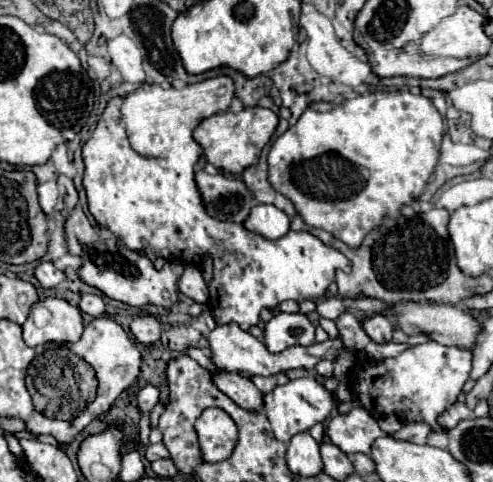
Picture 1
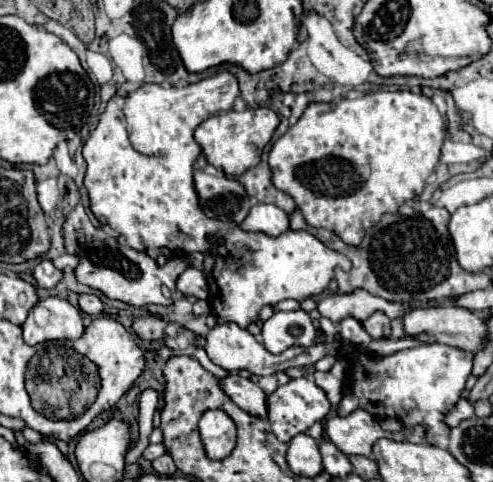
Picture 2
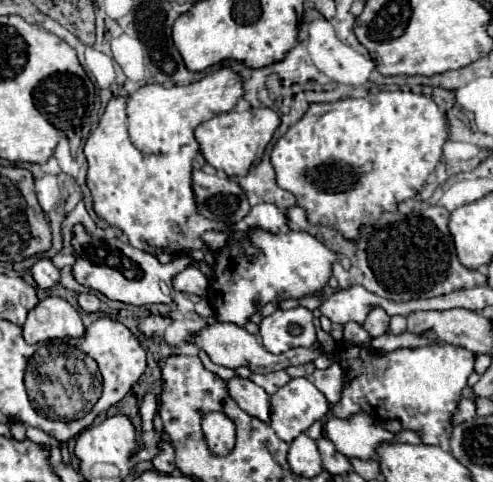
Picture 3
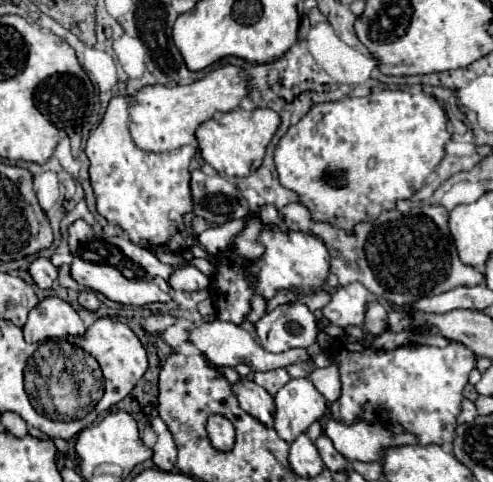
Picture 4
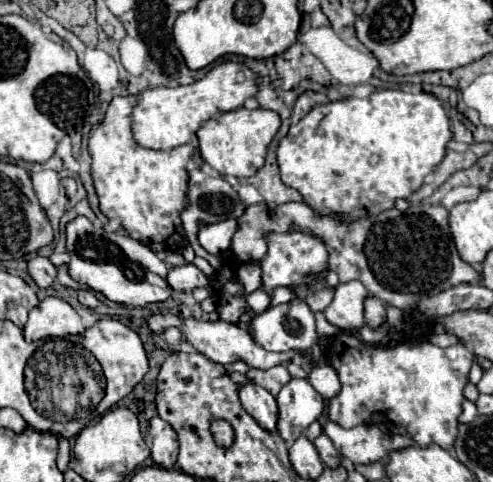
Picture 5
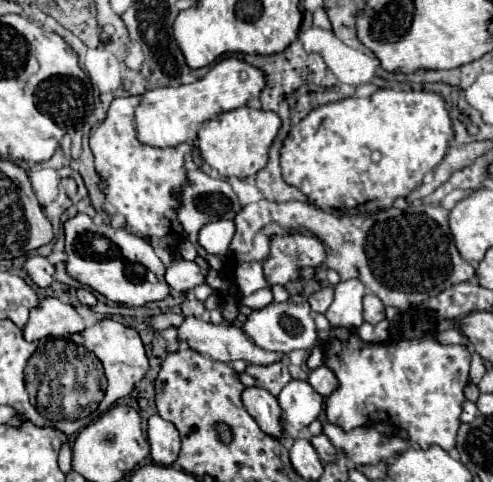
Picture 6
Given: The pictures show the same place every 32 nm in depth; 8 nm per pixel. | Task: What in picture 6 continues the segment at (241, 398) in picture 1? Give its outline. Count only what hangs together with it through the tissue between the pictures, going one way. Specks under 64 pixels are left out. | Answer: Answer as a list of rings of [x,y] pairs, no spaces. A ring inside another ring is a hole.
[[[248,386],[242,390],[242,402],[248,414],[258,422],[258,426],[276,438],[282,438],[282,426],[280,426],[280,406],[278,400],[260,386]]]

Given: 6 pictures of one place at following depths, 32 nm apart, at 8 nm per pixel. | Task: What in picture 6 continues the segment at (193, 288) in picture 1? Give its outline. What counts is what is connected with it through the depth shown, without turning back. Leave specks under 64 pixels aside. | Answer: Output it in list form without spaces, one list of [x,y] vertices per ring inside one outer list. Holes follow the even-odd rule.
[[[180,260],[172,262],[166,270],[166,282],[176,290],[176,292],[188,292],[198,284],[204,284],[204,272],[198,268],[196,262]]]

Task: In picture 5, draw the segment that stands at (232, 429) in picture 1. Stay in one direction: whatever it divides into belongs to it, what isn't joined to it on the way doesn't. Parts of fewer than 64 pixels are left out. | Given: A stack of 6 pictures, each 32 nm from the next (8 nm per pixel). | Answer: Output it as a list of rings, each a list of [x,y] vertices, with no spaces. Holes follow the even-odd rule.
[[[218,418],[212,420],[210,422],[210,432],[212,432],[212,436],[214,436],[218,446],[222,446],[222,448],[230,448],[232,446],[234,430],[232,430],[232,426],[226,420],[218,420]]]

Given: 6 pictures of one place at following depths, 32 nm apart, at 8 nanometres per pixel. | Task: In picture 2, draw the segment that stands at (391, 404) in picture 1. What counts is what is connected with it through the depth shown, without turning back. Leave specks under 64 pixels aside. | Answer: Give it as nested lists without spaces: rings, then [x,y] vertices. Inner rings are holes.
[[[424,344],[384,358],[372,356],[368,352],[364,352],[362,358],[358,350],[350,350],[350,356],[358,360],[352,364],[346,396],[336,406],[340,416],[348,416],[350,412],[362,408],[370,410],[376,420],[398,418],[404,426],[428,426],[428,442],[434,434],[448,436],[450,428],[444,424],[444,414],[460,400],[460,392],[464,390],[464,384],[472,372],[472,352],[464,352],[454,346]]]

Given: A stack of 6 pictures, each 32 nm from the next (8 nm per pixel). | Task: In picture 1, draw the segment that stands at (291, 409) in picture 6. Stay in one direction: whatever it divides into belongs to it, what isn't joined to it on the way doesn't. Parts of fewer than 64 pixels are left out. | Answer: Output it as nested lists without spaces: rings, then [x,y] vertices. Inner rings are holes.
[[[308,376],[308,378],[298,378],[298,380],[290,380],[284,386],[276,386],[272,392],[264,394],[262,398],[262,414],[266,414],[266,418],[272,424],[272,432],[274,438],[278,442],[288,442],[294,434],[306,432],[310,430],[314,424],[324,422],[330,412],[336,408],[334,396],[328,388],[324,388],[316,378]]]

